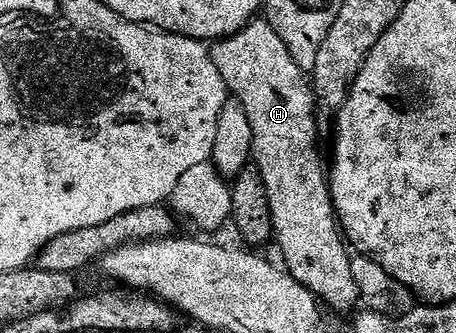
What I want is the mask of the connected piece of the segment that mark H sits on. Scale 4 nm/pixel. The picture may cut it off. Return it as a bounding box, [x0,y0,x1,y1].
[210,18,360,312]

